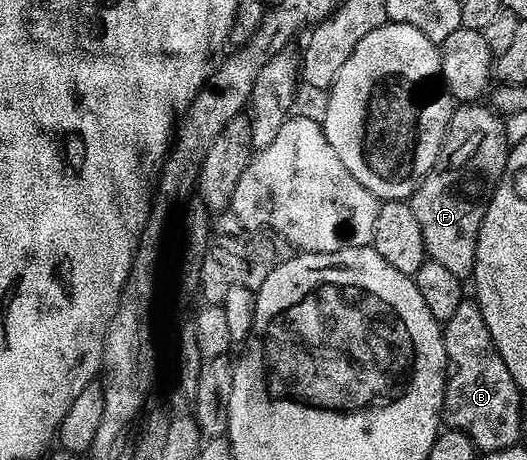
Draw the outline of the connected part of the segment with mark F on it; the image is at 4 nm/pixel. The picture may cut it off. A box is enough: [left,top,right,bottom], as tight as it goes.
[411,103,510,279]

